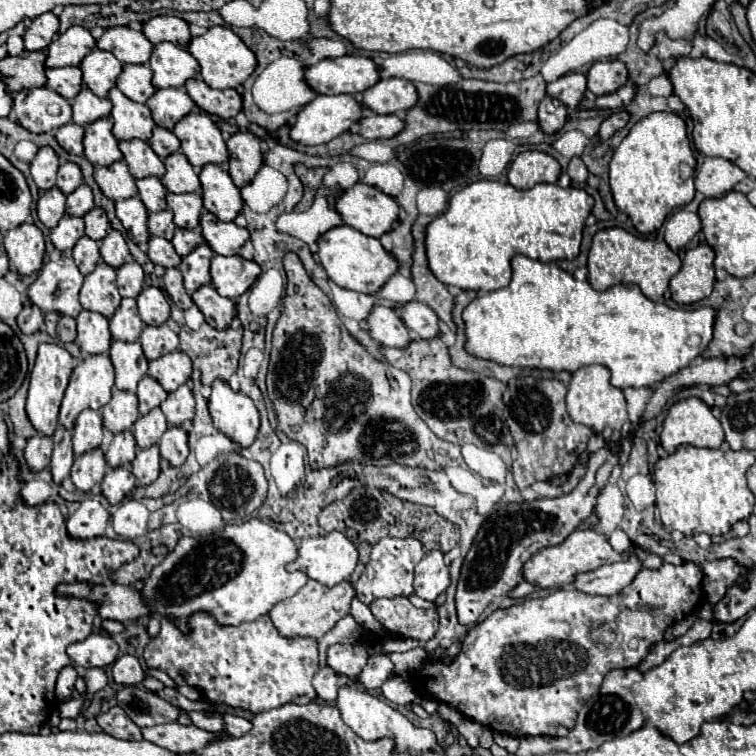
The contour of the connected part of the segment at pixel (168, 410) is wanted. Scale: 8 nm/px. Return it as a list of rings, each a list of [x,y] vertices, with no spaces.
[[[182,384],[178,390],[170,392],[168,398],[160,404],[168,424],[174,424],[174,426],[180,426],[184,420],[192,420],[194,418],[194,394],[192,390]]]

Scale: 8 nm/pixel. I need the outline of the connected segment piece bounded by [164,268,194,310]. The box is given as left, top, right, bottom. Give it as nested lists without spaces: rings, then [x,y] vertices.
[[[168,268],[166,274],[164,274],[164,290],[170,294],[172,302],[182,308],[182,310],[188,310],[194,306],[192,298],[188,296],[184,284],[182,284],[182,274],[178,272],[178,268]]]

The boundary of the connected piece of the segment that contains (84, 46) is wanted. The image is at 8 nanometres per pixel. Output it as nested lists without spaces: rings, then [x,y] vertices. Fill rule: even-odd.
[[[68,28],[64,34],[56,36],[56,40],[48,46],[46,66],[78,66],[84,56],[88,56],[96,48],[96,40],[88,28]]]

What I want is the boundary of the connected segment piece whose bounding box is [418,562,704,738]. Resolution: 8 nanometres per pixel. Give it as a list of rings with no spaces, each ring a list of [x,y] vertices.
[[[684,562],[680,566],[662,564],[658,570],[642,568],[622,592],[610,598],[590,596],[578,590],[554,590],[544,598],[524,598],[518,604],[494,610],[484,622],[470,628],[462,640],[462,652],[458,652],[450,664],[438,658],[434,662],[428,660],[418,672],[418,686],[426,688],[428,680],[428,696],[434,696],[436,702],[452,704],[458,712],[490,730],[516,738],[556,736],[560,724],[568,730],[574,726],[582,704],[590,700],[612,668],[638,666],[646,658],[650,646],[664,638],[666,628],[698,606],[702,598],[702,580],[704,572],[694,562]]]

